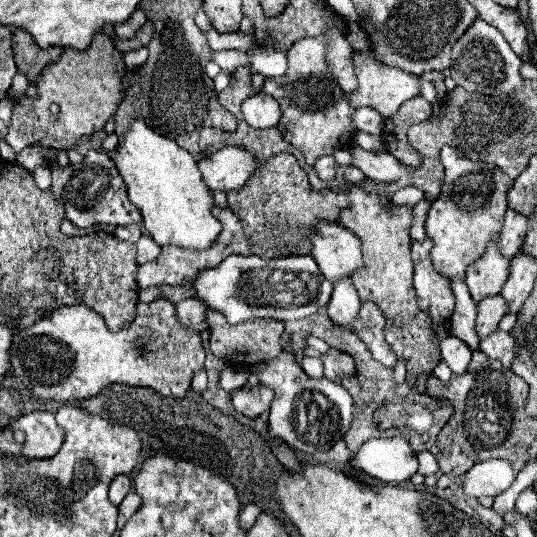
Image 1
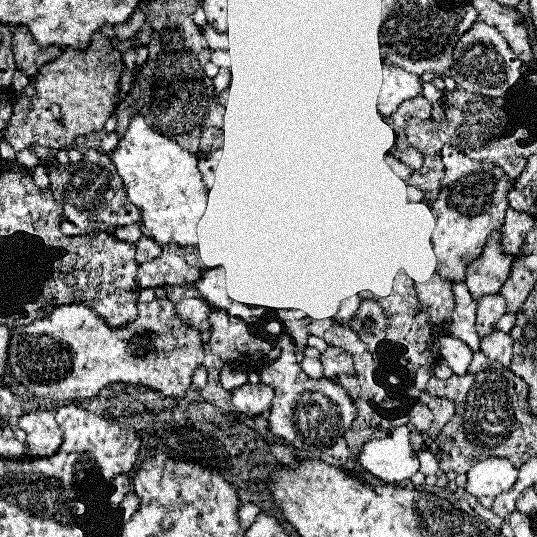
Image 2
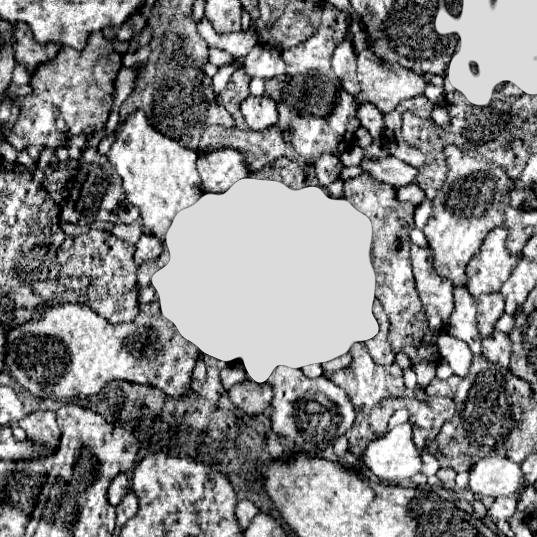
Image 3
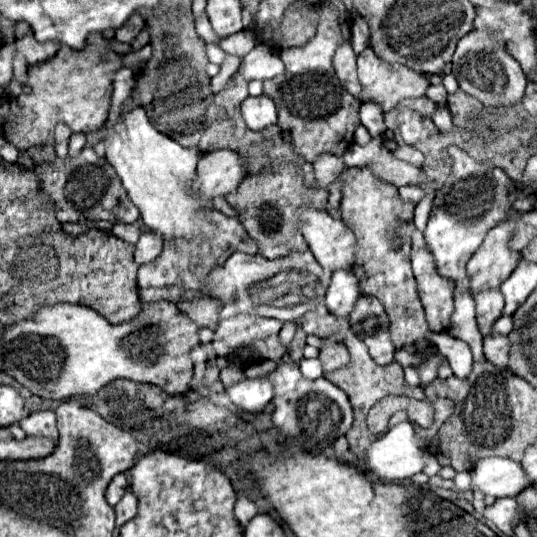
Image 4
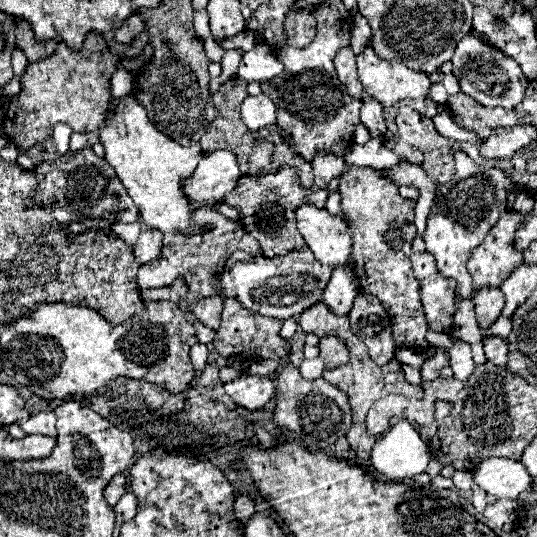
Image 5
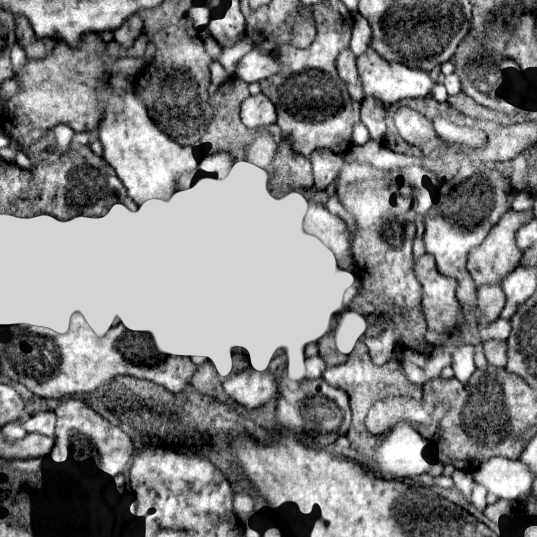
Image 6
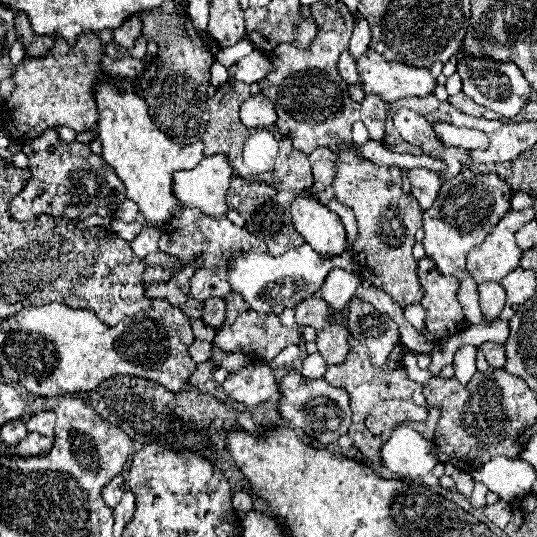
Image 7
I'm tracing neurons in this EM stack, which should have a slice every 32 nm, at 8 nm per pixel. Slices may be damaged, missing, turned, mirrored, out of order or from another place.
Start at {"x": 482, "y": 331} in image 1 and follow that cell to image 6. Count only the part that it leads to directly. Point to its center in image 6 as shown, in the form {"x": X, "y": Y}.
{"x": 491, "y": 300}

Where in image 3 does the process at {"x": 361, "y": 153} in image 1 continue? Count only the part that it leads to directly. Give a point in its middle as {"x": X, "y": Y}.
{"x": 393, "y": 172}

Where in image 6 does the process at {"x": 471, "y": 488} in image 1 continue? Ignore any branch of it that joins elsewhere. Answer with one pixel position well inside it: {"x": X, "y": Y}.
{"x": 509, "y": 478}

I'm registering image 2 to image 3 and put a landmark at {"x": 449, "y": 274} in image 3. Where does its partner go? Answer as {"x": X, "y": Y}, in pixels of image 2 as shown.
{"x": 449, "y": 274}

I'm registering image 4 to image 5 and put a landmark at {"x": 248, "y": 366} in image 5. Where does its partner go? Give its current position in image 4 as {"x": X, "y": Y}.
{"x": 248, "y": 366}

